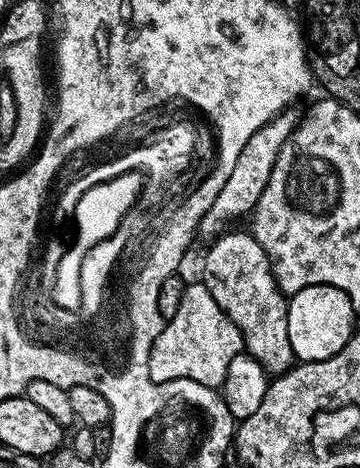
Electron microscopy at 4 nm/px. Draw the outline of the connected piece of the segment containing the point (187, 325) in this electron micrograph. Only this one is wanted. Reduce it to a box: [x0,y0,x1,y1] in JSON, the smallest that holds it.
[148,281,244,389]

